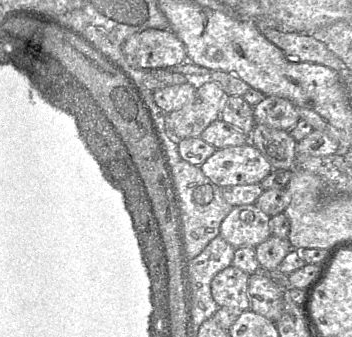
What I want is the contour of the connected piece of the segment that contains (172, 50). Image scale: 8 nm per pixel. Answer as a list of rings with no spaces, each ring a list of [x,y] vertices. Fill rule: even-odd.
[[[147,29],[123,44],[128,63],[142,70],[165,69],[187,61],[184,43],[169,29]]]

